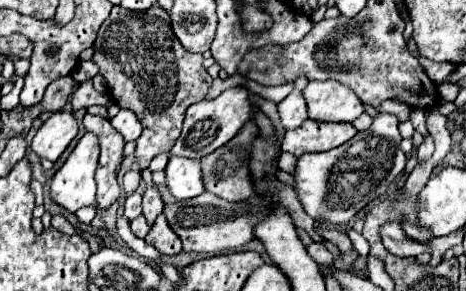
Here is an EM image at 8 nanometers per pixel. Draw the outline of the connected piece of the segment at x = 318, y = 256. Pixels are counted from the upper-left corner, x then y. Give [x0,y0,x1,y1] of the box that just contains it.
[307,243,333,265]

